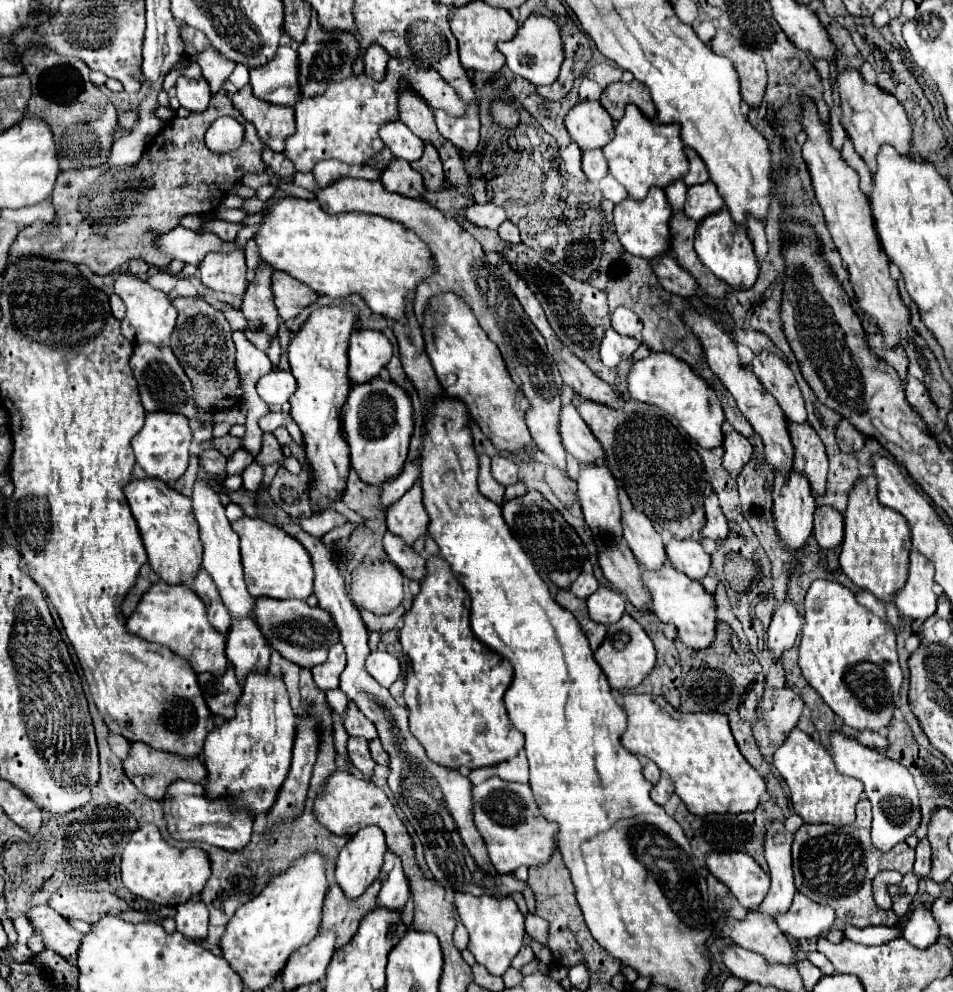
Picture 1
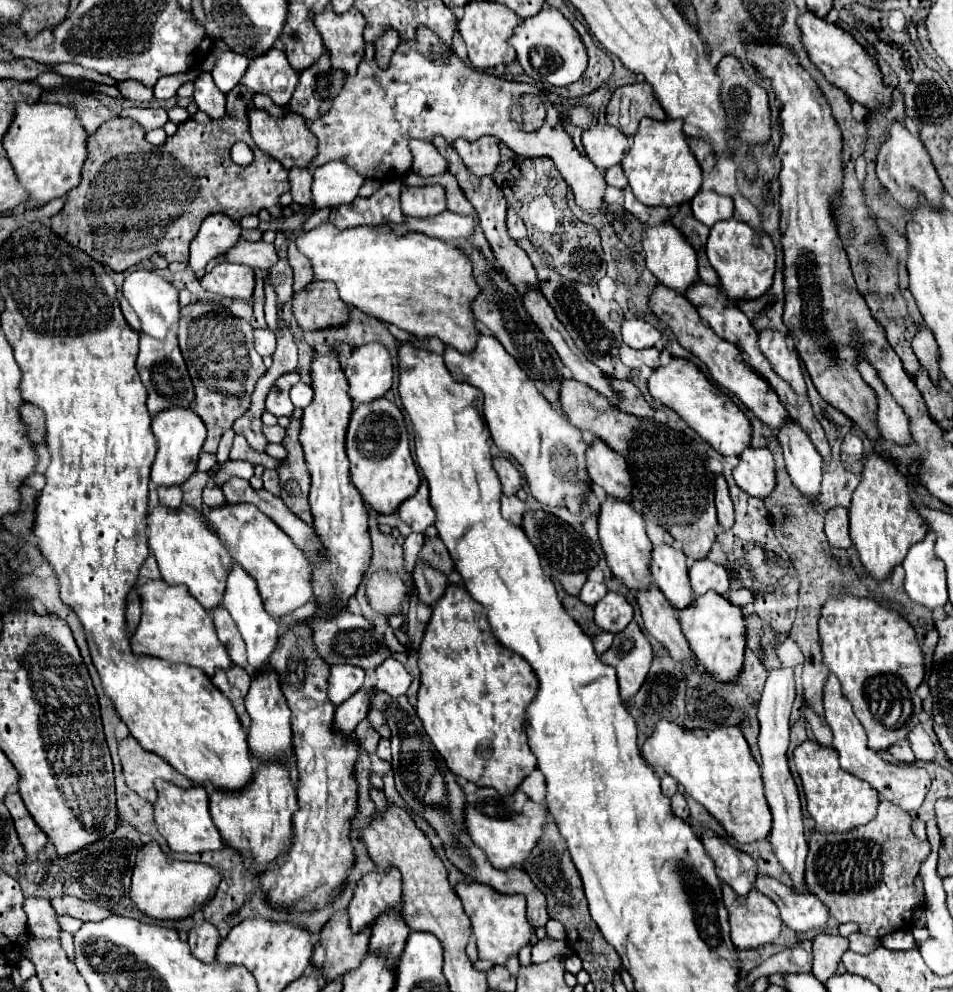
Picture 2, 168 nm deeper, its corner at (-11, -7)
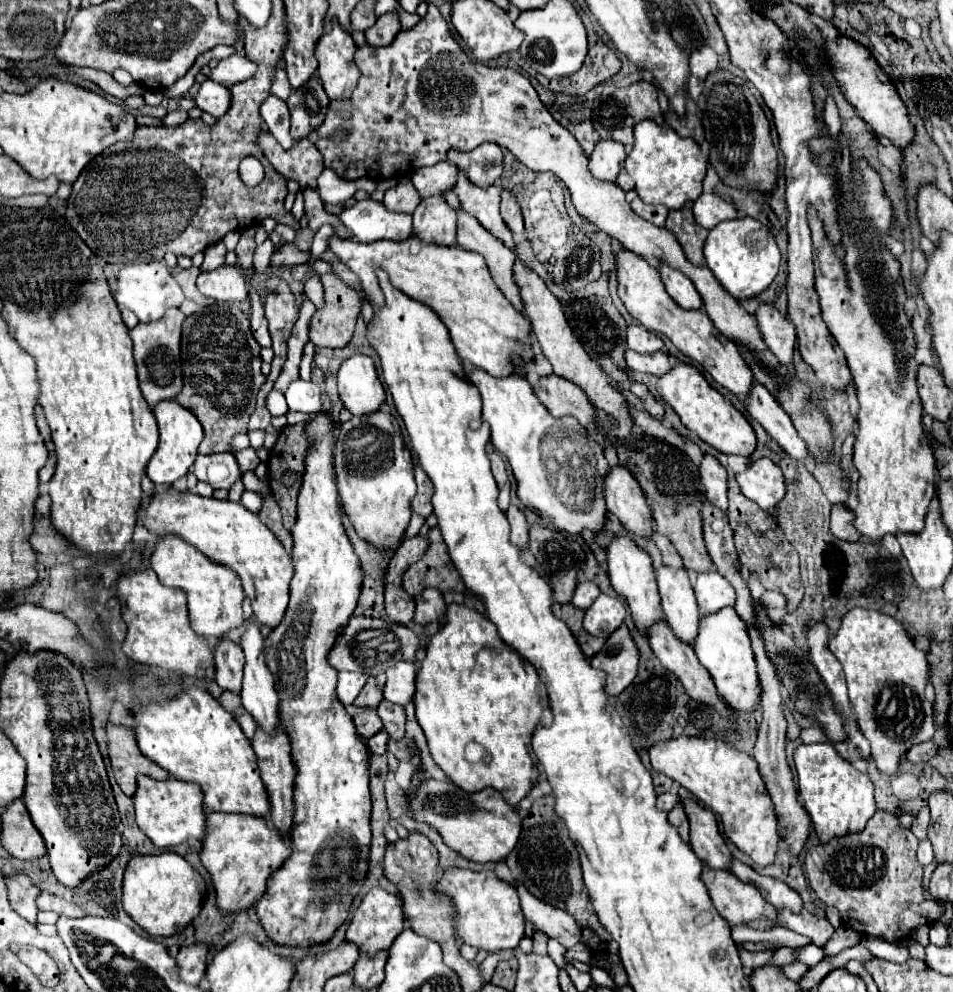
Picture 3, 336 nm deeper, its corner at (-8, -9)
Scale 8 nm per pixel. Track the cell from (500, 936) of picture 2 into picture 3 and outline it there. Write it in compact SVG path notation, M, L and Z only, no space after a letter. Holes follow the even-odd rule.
M451 867L433 885L433 891L451 899L455 907L455 931L463 943L495 953L499 949L515 949L523 939L523 913L519 907L517 889L511 883L501 881L493 871Z

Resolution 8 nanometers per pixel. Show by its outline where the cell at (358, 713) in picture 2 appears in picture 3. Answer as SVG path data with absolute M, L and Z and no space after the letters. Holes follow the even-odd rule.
M377 675L377 677L369 677L365 687L361 689L359 697L355 699L355 705L363 705L363 707L377 707L383 699L383 687L385 687L385 675Z

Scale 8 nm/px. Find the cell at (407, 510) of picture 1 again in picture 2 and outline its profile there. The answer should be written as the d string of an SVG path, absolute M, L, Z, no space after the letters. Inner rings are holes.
M422 479L416 495L408 497L400 509L400 519L412 527L414 533L424 533L430 525L434 525L434 509L428 501L428 481Z

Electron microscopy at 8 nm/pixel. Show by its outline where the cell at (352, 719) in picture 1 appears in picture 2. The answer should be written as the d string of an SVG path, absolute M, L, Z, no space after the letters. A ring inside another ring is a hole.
M370 709L370 711L368 711L368 721L372 723L372 729L376 729L376 731L380 733L382 739L388 739L388 737L390 737L390 729L388 729L388 725L386 725L386 721L384 721L384 715L382 715L380 711Z

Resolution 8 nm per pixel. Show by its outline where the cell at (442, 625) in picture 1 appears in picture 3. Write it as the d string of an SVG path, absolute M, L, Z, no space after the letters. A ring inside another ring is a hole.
M449 605L445 613L445 625L431 637L427 645L427 657L421 663L417 675L415 693L415 713L417 721L427 737L433 761L445 771L449 781L457 787L475 793L485 787L497 789L509 805L517 805L529 795L537 781L537 769L531 757L531 735L539 723L549 725L553 715L549 713L549 699L545 685L541 683L535 667L525 661L515 649L501 641L497 627L467 605ZM469 743L479 743L489 755L473 763L465 757L465 747Z

